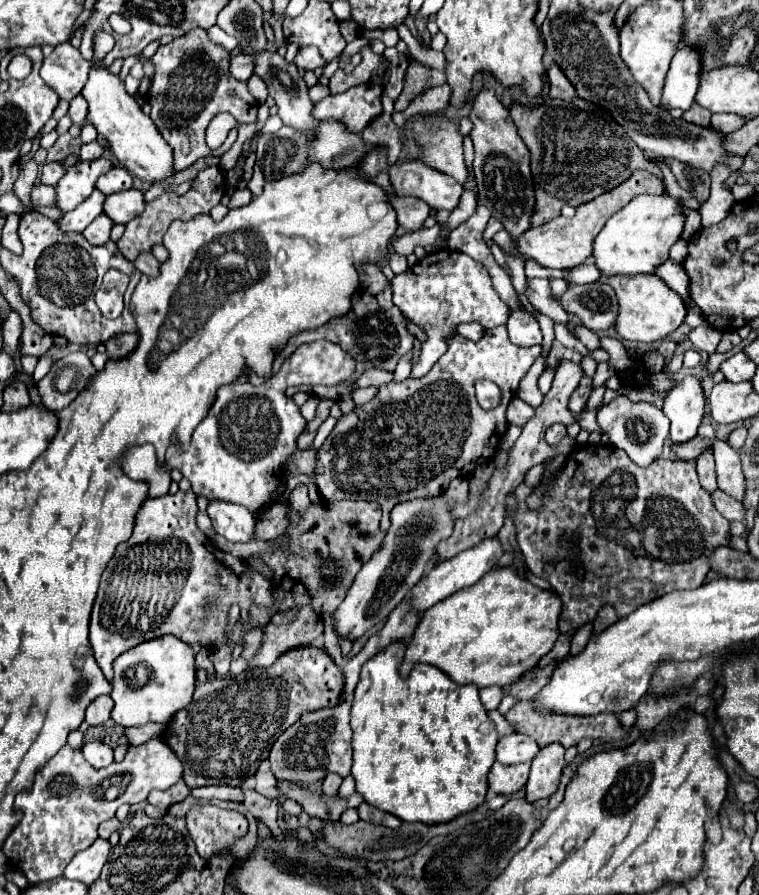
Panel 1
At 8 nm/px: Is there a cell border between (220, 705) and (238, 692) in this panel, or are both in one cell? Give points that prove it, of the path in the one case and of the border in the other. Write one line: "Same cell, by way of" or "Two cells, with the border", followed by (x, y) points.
Same cell, by way of (224, 696)

